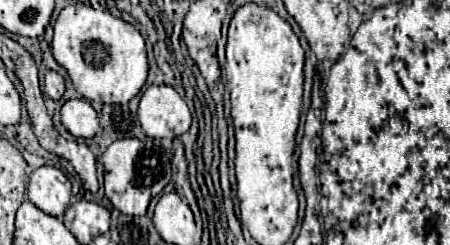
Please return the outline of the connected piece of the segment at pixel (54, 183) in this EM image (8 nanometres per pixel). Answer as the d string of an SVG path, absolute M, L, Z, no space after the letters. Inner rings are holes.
M40 167L30 175L26 195L38 209L52 217L62 219L66 207L70 205L72 185L60 169Z

